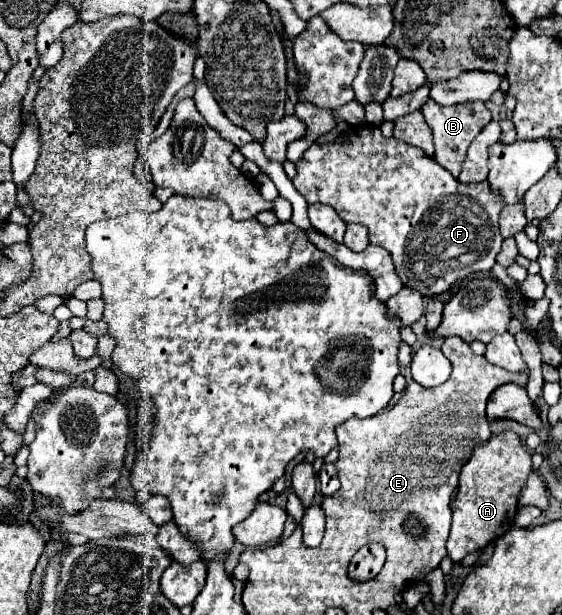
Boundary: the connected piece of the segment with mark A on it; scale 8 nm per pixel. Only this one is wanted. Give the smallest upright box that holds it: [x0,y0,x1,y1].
[447,430,531,562]

